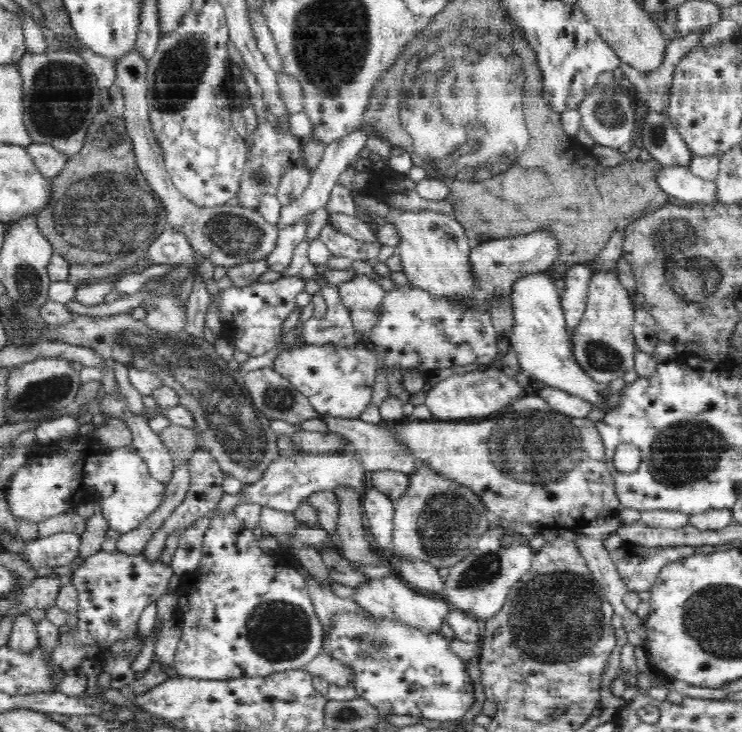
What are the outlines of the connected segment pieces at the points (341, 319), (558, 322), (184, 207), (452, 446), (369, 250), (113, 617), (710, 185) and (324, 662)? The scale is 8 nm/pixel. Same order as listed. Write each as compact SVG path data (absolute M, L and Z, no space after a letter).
M322 284L321 294L327 304L327 311L324 318L310 316L300 325L301 336L306 339L307 344L330 344L348 349L355 348L358 344L357 331L352 330L354 326L350 311L344 307L339 292L337 284Z
M540 271L539 274L524 275L514 286L511 292L513 316L515 317L510 345L516 351L518 364L522 371L534 374L538 380L548 382L550 388L558 388L566 391L570 396L586 400L589 405L602 408L606 412L615 411L622 404L622 395L614 392L614 402L604 402L610 392L604 384L592 380L586 372L576 363L572 342L566 336L565 312L561 305L561 292L558 285L548 275L548 271Z
M134 46L124 56L117 57L114 62L116 62L116 85L120 86L124 95L125 111L122 117L128 135L133 141L136 164L146 183L160 197L168 226L172 227L172 230L184 232L184 238L188 239L188 243L192 243L194 254L208 259L214 266L218 264L229 269L239 264L266 259L277 244L278 226L268 223L258 210L240 206L236 202L215 207L201 207L183 197L168 176L163 152L153 136L152 125L149 123L147 60L144 60Z
M531 389L488 420L454 423L411 418L388 423L388 430L420 467L474 491L492 517L574 530L622 510L612 466L594 424L553 410Z
M330 223L325 224L317 239L327 246L332 255L343 256L352 260L376 258L382 246L378 242L365 243L350 237L350 235L346 235L346 233L340 233L340 229Z
M98 551L87 557L85 561L73 570L72 583L76 587L78 611L78 634L66 632L66 626L62 627L62 636L58 638L56 648L46 649L52 651L52 660L60 670L72 670L80 666L80 662L86 658L84 646L98 644L102 648L112 646L116 641L125 638L132 638L132 635L138 631L138 621L142 611L152 600L158 600L160 596L167 592L168 580L175 574L171 565L167 565L160 560L148 560L143 553L126 552L106 552Z
M680 165L661 166L657 183L665 193L675 196L689 205L702 204L715 206L717 202L714 181L704 180L693 175L689 167Z
M320 653L316 658L303 666L311 675L318 675L328 683L334 683L340 686L354 686L354 671L340 660Z

